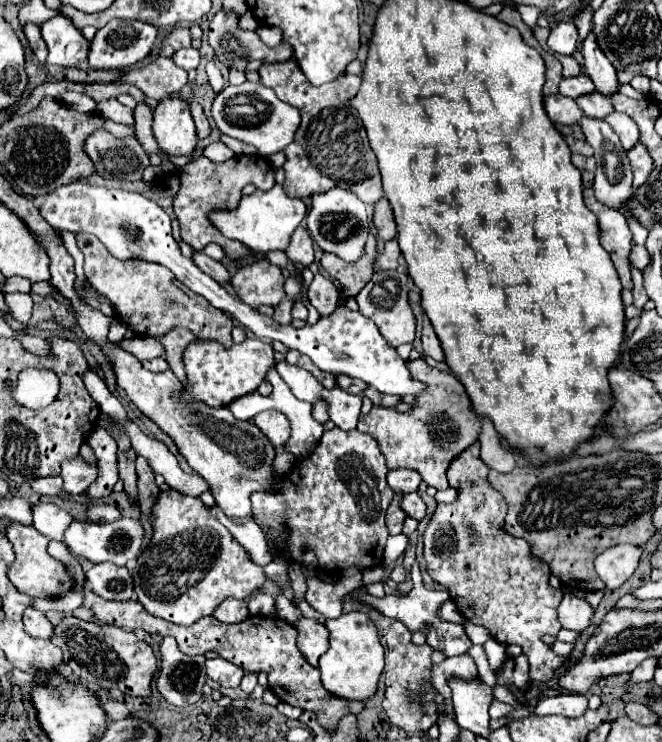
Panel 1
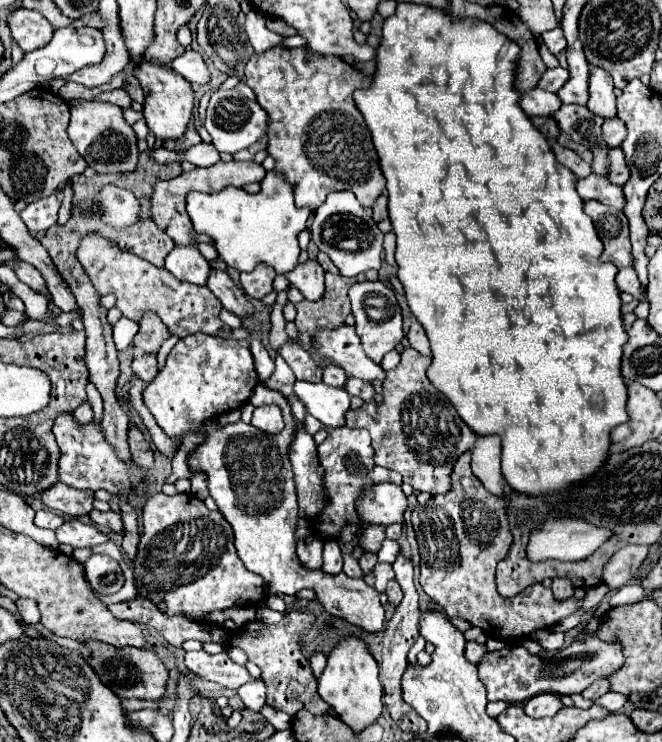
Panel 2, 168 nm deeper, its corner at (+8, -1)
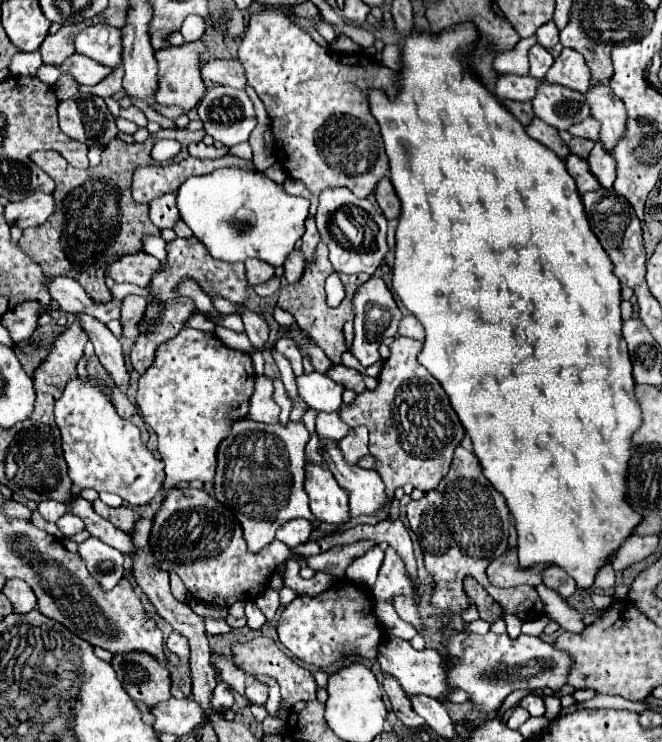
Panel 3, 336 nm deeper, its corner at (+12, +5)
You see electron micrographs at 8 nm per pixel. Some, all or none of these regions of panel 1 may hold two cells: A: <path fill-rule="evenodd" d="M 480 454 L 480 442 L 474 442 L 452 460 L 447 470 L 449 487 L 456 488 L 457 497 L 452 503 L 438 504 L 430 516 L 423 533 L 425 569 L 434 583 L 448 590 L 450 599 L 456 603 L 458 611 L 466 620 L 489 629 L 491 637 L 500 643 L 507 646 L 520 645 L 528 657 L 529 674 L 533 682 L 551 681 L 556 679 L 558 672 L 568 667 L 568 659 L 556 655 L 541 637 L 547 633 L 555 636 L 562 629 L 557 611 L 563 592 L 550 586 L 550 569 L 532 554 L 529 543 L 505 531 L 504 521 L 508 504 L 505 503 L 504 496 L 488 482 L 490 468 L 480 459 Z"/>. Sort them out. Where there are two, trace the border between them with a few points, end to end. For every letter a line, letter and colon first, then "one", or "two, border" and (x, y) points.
A: one

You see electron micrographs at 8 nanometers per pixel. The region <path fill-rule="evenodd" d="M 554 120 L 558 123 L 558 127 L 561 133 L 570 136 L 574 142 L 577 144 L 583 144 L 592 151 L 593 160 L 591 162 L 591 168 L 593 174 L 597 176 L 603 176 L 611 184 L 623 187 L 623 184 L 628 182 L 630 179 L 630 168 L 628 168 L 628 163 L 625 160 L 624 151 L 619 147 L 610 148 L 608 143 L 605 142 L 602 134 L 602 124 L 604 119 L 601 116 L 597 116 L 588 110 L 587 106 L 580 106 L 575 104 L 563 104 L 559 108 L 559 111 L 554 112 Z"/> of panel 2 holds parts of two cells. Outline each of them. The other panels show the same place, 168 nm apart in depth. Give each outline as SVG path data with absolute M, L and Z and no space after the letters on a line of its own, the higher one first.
M563 104L559 111L554 112L554 120L558 123L561 133L570 136L577 144L583 144L592 151L591 168L593 174L608 179L610 159L608 143L602 134L604 119L588 110L587 106Z
M619 147L610 149L610 172L608 173L608 181L616 186L623 187L623 184L630 179L630 168L625 160L624 151Z

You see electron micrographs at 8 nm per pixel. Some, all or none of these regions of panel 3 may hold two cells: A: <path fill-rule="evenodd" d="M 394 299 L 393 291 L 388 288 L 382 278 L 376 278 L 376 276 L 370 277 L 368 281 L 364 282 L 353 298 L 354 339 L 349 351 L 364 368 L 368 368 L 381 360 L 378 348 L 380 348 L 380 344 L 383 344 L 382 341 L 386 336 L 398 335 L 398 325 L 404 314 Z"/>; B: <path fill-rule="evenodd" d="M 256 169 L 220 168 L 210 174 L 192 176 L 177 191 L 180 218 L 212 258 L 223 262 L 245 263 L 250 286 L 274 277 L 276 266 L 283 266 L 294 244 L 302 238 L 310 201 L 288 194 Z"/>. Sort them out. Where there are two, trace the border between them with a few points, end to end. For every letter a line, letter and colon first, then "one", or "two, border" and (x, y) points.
A: one
B: two, border (245, 262), (248, 258), (255, 257), (270, 263), (274, 267)

